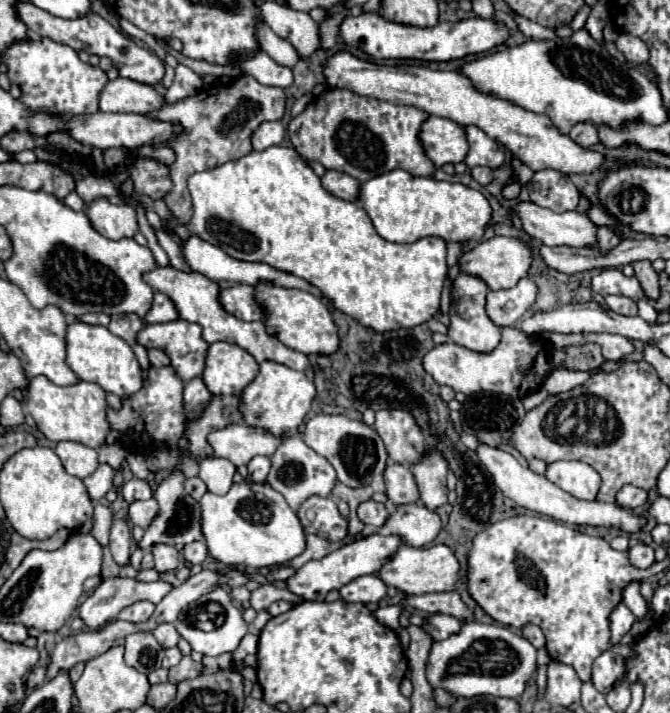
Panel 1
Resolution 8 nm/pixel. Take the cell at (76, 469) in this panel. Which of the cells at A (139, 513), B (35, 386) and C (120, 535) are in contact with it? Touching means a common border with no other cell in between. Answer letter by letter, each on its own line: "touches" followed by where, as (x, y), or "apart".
A: apart
B: touches (78, 442)
C: apart

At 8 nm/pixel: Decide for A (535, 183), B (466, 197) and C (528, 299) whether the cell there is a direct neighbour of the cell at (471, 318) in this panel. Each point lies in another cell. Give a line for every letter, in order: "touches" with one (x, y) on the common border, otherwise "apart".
A: apart
B: apart
C: touches (487, 313)

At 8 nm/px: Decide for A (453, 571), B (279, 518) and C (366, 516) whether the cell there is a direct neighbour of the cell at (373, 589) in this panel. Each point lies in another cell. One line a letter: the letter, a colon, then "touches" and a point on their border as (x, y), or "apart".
A: touches (381, 580)
B: apart
C: apart

